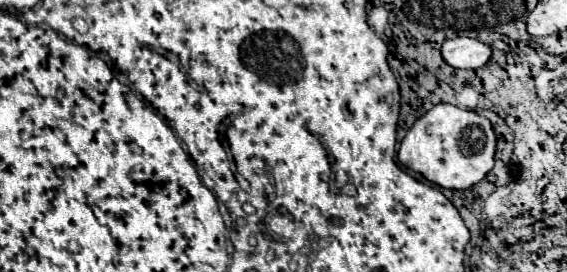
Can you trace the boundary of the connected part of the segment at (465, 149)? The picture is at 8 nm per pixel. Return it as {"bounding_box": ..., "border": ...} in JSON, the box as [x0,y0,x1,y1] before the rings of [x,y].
{"bounding_box":[397,104,497,190],"border":[[[437,104],[409,128],[397,158],[441,188],[467,190],[481,182],[493,168],[495,148],[497,138],[485,116],[473,110],[461,110],[453,104]]]}

